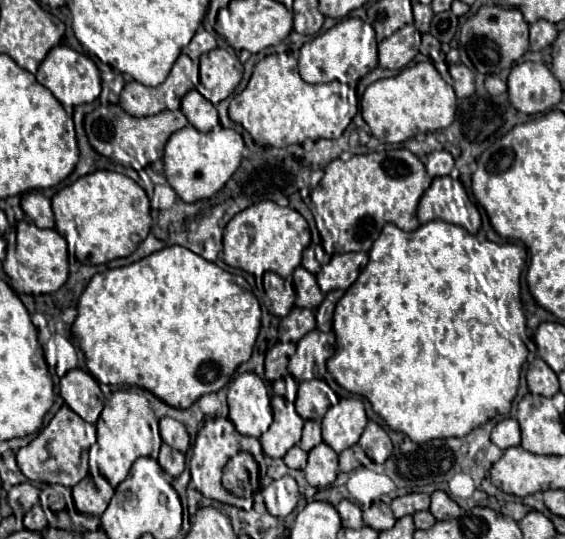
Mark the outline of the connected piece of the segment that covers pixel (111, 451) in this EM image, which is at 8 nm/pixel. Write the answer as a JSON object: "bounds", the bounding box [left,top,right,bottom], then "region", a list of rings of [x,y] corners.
{"bounds":[88,389,162,491],"region":[[[119,389],[111,394],[105,409],[96,422],[97,442],[88,451],[89,474],[98,491],[103,490],[103,479],[116,488],[129,473],[131,465],[139,457],[158,457],[162,439],[159,433],[159,419],[155,416],[149,401],[141,393]]]}

